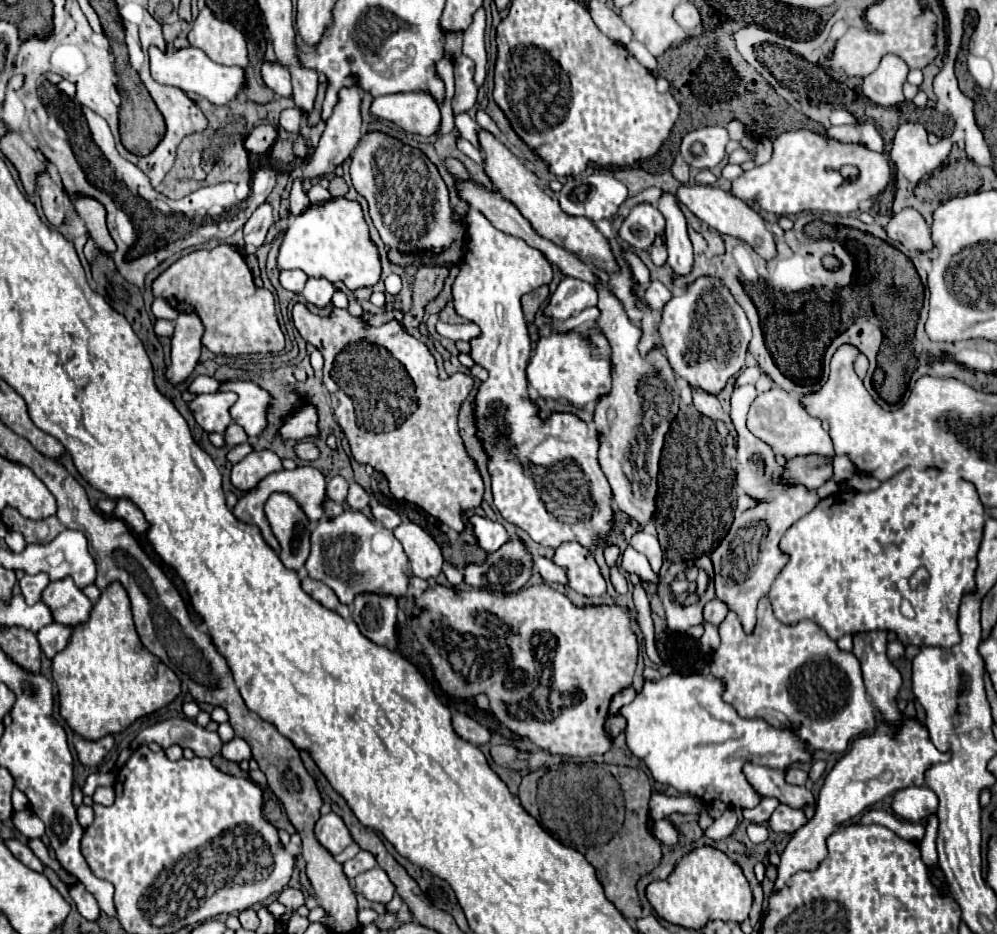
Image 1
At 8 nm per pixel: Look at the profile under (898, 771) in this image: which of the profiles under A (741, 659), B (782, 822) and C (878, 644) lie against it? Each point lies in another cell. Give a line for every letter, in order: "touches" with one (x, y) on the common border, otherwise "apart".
A: touches (858, 736)
B: touches (799, 827)
C: touches (893, 723)

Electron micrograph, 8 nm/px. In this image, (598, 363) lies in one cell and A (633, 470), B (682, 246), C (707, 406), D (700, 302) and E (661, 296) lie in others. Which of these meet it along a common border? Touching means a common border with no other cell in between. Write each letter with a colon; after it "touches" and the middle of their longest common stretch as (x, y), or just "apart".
A: touches (610, 363)
B: apart
C: apart
D: apart
E: apart

